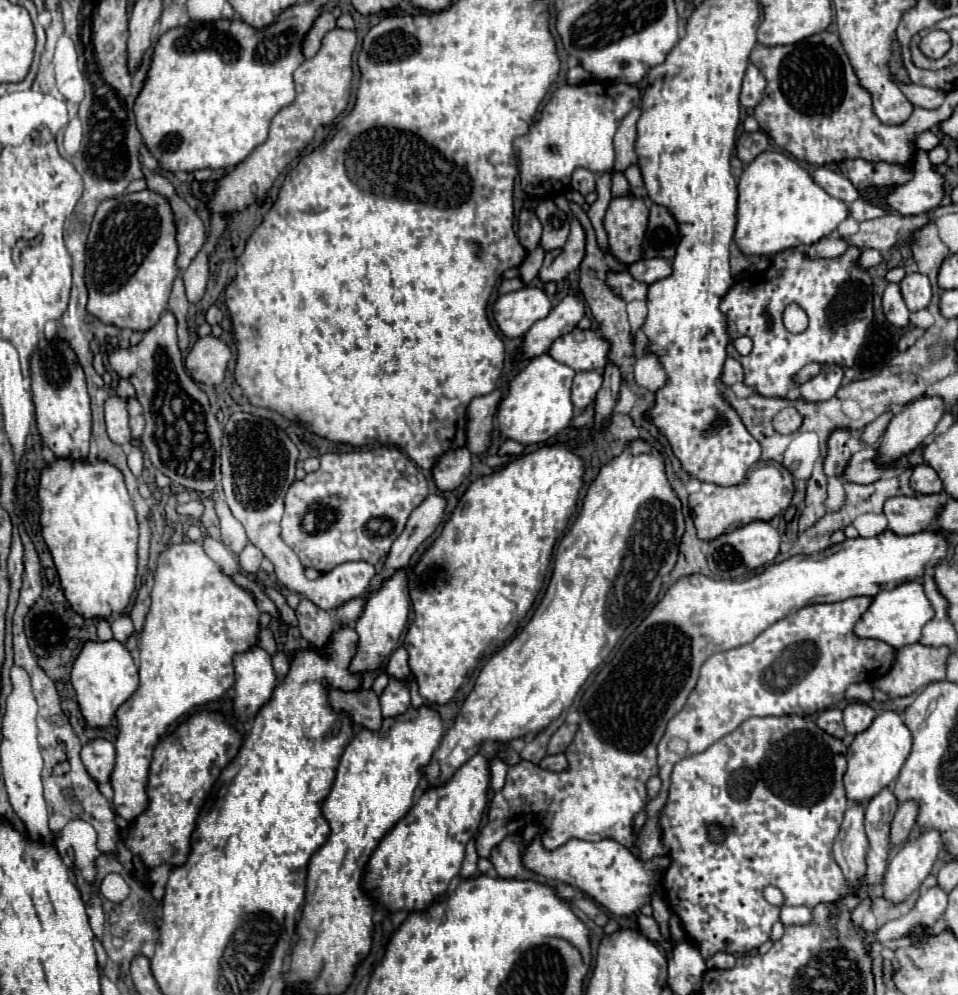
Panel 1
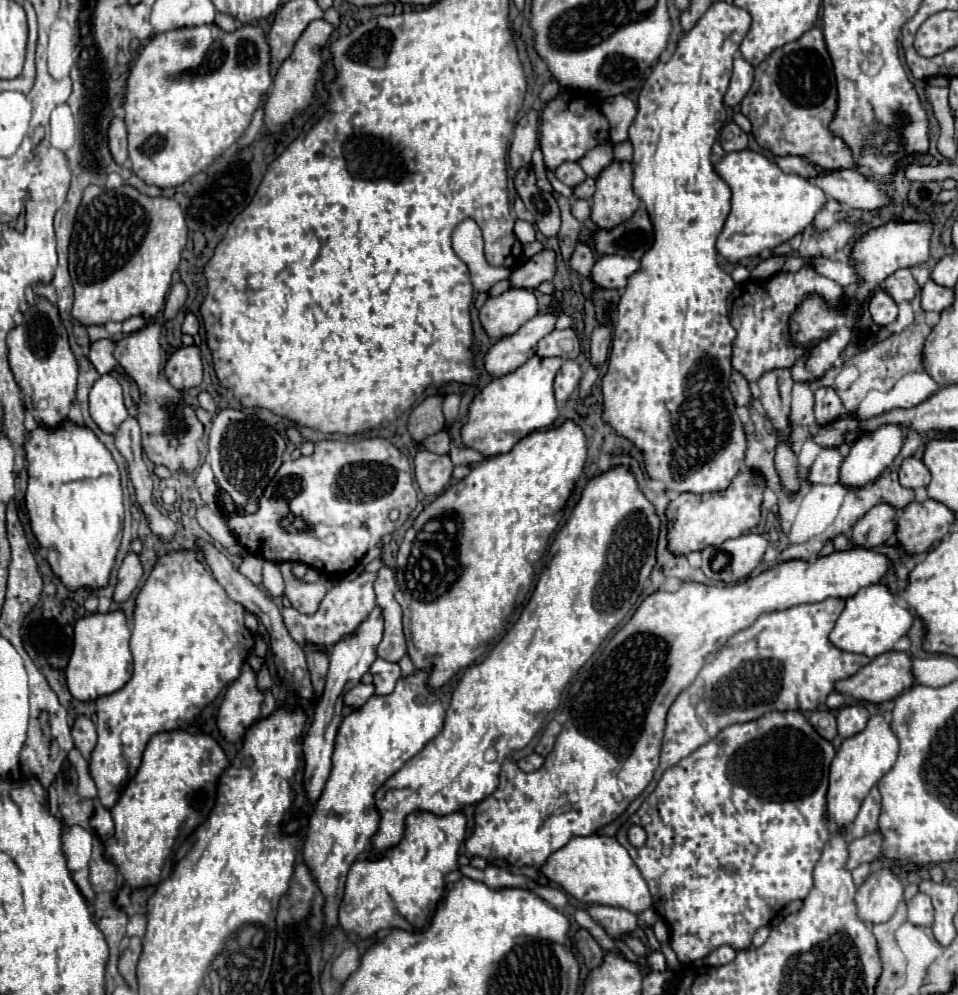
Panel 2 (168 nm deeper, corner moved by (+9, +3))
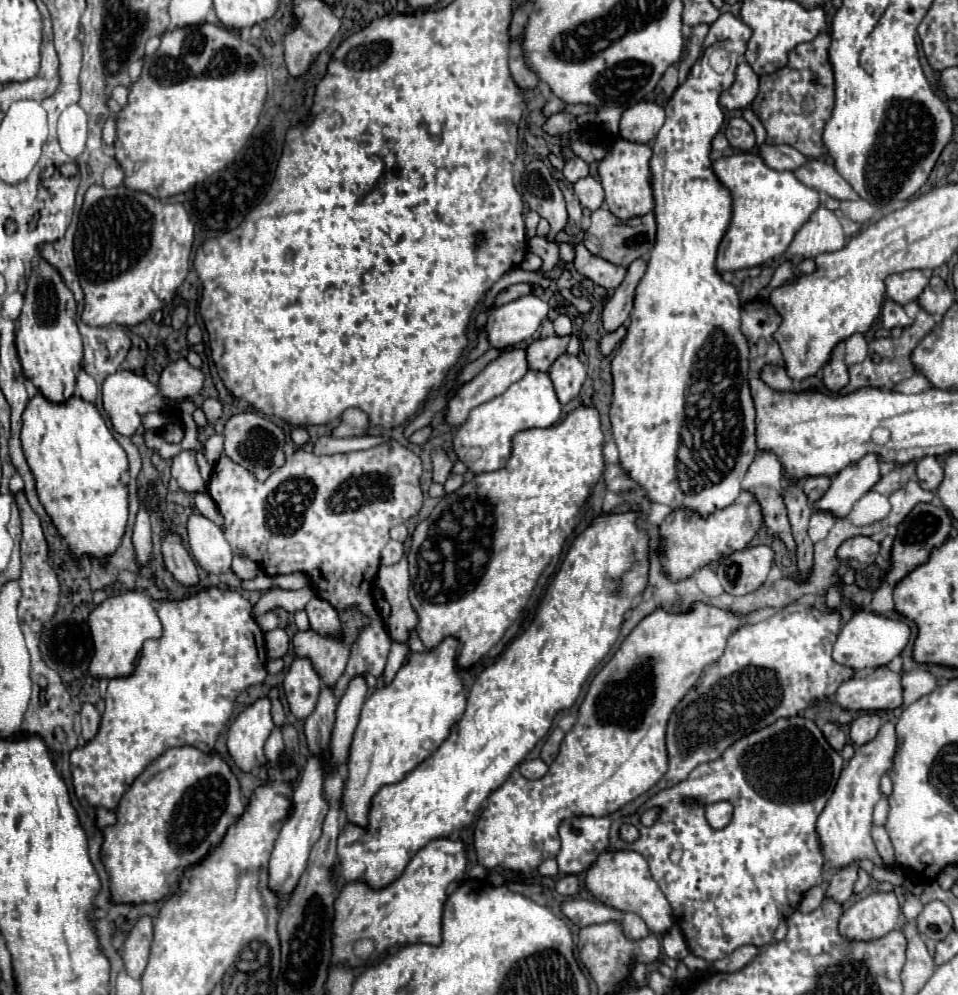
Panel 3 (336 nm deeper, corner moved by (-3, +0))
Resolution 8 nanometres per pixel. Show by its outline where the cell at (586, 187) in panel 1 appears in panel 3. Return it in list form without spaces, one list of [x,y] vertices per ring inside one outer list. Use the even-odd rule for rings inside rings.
[[[571,157],[569,161],[565,161],[565,169],[563,169],[563,175],[569,183],[577,183],[579,179],[587,177],[589,175],[589,167],[585,161],[581,161],[579,157]]]

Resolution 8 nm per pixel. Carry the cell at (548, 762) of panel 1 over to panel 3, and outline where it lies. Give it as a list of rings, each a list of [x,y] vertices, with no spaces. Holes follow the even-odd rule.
[[[531,759],[531,761],[521,763],[519,771],[527,779],[539,779],[539,777],[543,777],[549,771],[549,767],[547,767],[547,763],[543,759]]]

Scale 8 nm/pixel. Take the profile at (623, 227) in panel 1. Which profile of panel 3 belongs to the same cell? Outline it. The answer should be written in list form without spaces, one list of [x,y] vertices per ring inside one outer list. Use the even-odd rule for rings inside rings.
[[[617,139],[615,145],[609,149],[609,157],[605,157],[605,161],[599,161],[599,177],[605,189],[605,205],[617,219],[641,217],[653,211],[649,159],[651,159],[651,145],[637,145],[625,139]]]

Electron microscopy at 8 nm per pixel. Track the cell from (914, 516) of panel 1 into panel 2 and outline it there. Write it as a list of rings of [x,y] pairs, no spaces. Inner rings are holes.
[[[879,504],[879,506],[871,508],[853,526],[853,532],[851,532],[853,546],[877,548],[877,546],[889,542],[889,538],[893,538],[893,534],[895,534],[895,522],[893,522],[895,516],[897,516],[897,510],[889,504]]]

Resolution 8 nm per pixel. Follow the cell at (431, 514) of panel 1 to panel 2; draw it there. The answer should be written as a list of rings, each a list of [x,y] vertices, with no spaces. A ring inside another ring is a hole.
[[[375,558],[371,564],[365,566],[365,572],[361,576],[357,576],[353,581],[341,580],[339,584],[335,584],[323,598],[319,610],[313,616],[305,616],[299,614],[295,608],[285,608],[283,610],[283,620],[285,626],[291,634],[291,638],[299,644],[299,646],[319,646],[323,652],[329,652],[331,646],[335,646],[341,638],[353,634],[361,622],[369,616],[369,612],[375,608],[375,592],[373,592],[373,578],[375,572],[381,568],[381,560]]]

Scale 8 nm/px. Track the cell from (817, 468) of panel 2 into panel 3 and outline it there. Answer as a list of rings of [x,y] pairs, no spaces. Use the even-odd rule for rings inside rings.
[[[807,477],[803,481],[803,489],[805,489],[809,501],[821,499],[829,487],[831,487],[831,477]]]

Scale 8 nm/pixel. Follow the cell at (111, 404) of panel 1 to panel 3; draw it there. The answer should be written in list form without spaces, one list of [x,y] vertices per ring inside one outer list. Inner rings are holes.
[[[117,371],[109,375],[103,383],[103,407],[111,419],[111,425],[117,433],[131,437],[141,425],[141,417],[149,411],[163,411],[165,397],[159,395],[159,389],[149,383],[145,377],[135,375],[133,371]]]

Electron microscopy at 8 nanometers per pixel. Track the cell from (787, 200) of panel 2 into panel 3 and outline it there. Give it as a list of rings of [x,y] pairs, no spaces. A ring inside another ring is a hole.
[[[735,153],[731,157],[721,157],[713,161],[713,171],[719,177],[719,181],[731,191],[733,195],[733,219],[727,229],[727,251],[721,269],[723,271],[737,271],[737,269],[749,269],[767,263],[769,259],[781,255],[787,251],[789,243],[793,241],[795,233],[803,227],[803,223],[809,221],[809,217],[821,207],[819,191],[803,185],[791,171],[775,171],[765,165],[761,155],[755,153]]]

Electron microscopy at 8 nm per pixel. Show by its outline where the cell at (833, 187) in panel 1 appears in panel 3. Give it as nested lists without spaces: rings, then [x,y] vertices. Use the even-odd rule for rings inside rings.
[[[761,145],[761,157],[777,171],[795,171],[807,163],[807,157],[791,145]]]

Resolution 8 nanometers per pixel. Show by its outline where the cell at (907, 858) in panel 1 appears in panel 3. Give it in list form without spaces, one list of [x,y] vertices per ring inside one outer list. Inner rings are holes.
[[[873,891],[843,913],[839,929],[845,937],[869,941],[897,929],[899,917],[901,905],[895,891]]]

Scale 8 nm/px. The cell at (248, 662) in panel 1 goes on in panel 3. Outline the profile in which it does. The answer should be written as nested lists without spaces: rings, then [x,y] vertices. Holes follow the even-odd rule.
[[[259,697],[231,723],[227,733],[227,749],[243,771],[251,771],[255,763],[265,763],[263,745],[273,727],[271,701],[267,697]]]

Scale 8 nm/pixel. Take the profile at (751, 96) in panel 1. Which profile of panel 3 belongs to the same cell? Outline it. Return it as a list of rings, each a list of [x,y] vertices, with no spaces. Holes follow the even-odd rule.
[[[747,61],[739,63],[737,79],[729,91],[721,95],[721,105],[727,109],[747,109],[759,91],[759,75]]]

